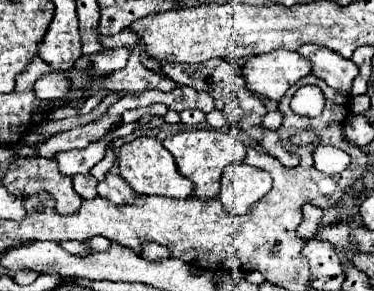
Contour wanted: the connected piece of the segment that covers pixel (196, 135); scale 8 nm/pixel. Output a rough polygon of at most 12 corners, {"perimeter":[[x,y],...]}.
{"perimeter":[[236,127],[193,128],[163,146],[195,184],[215,198],[223,170],[245,162]]}

